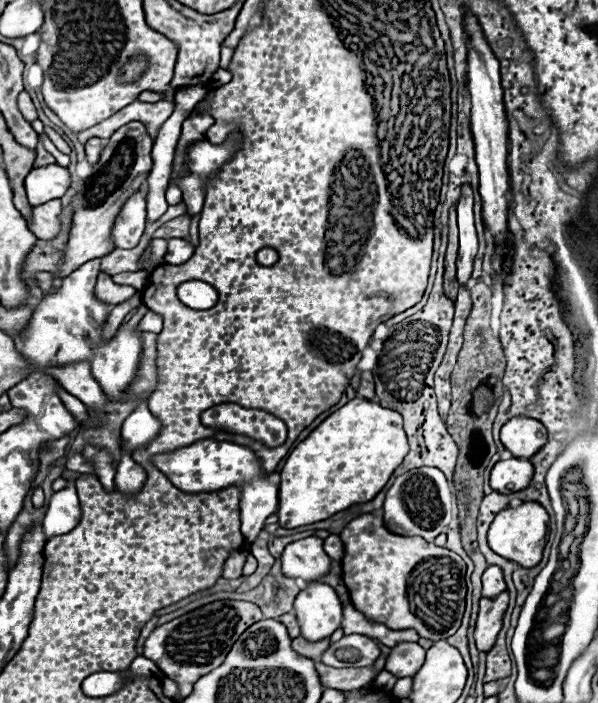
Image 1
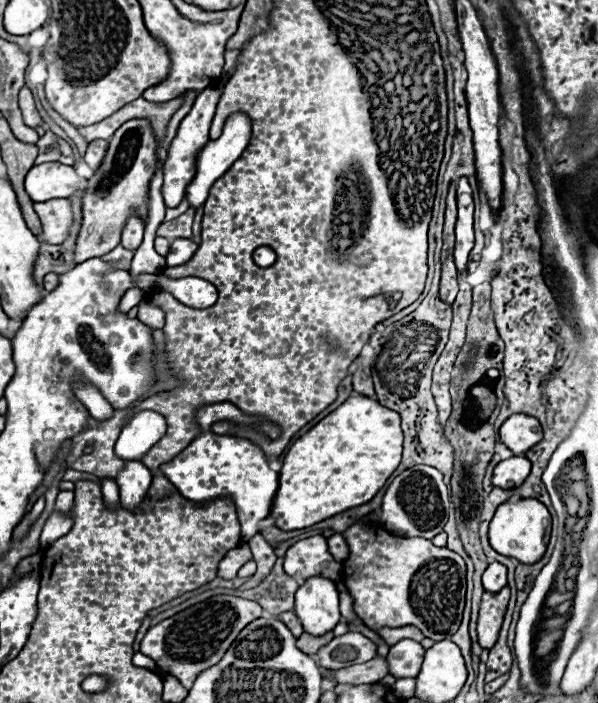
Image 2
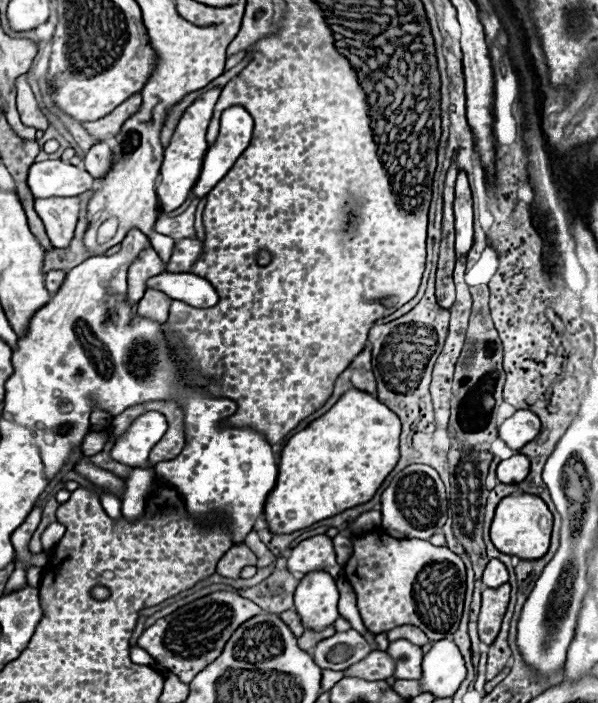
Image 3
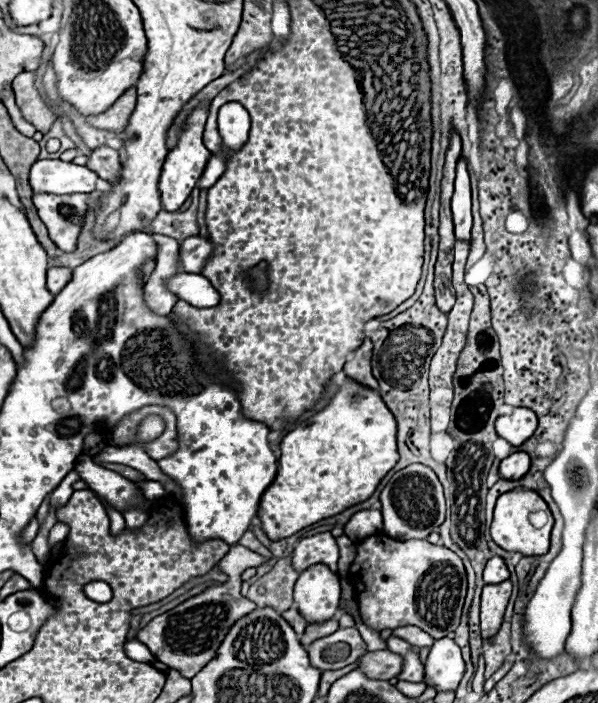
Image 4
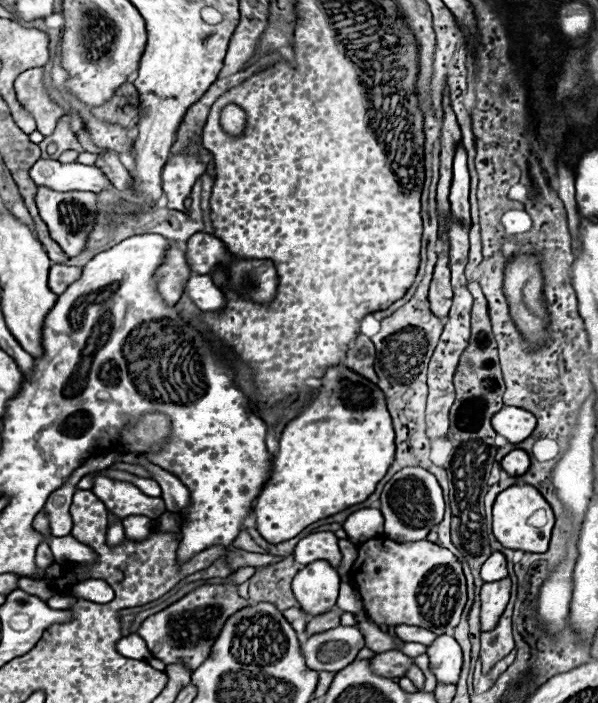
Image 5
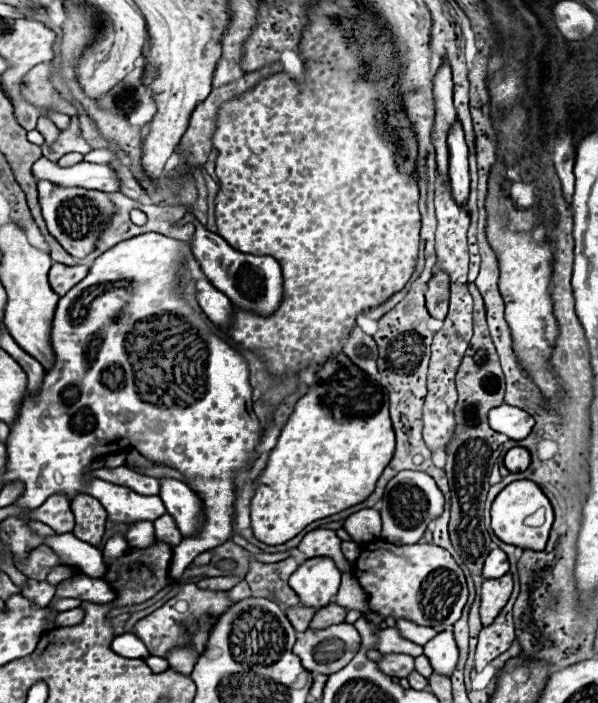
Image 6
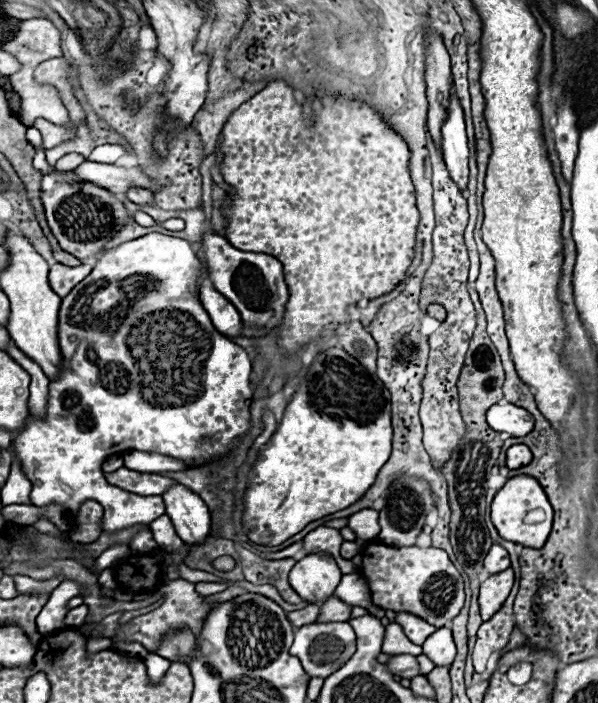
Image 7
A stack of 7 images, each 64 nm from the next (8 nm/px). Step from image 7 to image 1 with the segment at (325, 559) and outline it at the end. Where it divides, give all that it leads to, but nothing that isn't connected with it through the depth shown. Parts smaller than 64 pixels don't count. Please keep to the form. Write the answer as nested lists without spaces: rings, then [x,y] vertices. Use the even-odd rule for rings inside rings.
[[[310,582],[294,600],[300,632],[306,640],[318,642],[332,636],[342,622],[342,604],[332,586]]]

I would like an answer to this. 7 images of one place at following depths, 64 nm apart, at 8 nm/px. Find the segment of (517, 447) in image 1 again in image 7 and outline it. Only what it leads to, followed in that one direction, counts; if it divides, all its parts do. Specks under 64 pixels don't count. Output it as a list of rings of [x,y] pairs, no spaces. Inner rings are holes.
[[[500,400],[486,412],[488,424],[496,432],[506,432],[512,438],[522,438],[534,428],[534,418],[520,406],[514,406],[506,400]]]

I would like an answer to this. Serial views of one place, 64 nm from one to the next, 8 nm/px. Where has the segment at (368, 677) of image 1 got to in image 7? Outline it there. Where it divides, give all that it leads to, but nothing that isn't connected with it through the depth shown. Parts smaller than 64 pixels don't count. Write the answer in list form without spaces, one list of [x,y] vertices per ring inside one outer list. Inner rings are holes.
[[[396,654],[396,656],[392,656],[386,662],[386,668],[388,668],[388,672],[392,672],[394,676],[400,676],[400,678],[412,678],[412,676],[420,674],[416,656],[410,656],[410,654]]]

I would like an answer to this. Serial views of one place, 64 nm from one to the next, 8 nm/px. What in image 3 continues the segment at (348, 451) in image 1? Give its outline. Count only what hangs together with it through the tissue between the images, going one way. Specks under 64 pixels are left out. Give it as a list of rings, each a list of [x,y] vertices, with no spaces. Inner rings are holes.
[[[350,388],[336,402],[334,408],[330,408],[322,418],[314,420],[306,430],[294,434],[286,442],[280,458],[276,488],[268,496],[264,508],[268,528],[276,534],[292,534],[320,520],[332,518],[348,508],[368,502],[398,464],[400,460],[398,442],[400,442],[400,418],[390,408],[380,404],[378,398],[374,398],[372,394]]]

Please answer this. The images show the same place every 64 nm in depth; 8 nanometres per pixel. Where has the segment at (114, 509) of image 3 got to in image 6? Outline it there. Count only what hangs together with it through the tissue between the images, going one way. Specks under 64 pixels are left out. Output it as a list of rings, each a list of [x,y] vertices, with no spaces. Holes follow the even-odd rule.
[[[122,534],[110,536],[104,544],[104,562],[108,562],[110,558],[116,558],[116,556],[122,556],[126,550],[128,550],[128,542],[124,540]]]

